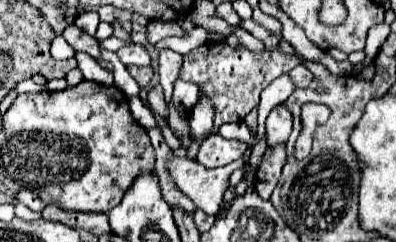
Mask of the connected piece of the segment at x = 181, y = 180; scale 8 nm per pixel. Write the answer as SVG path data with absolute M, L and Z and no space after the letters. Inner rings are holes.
M176 157L170 161L168 167L178 189L184 195L188 195L196 203L196 207L202 209L206 215L216 215L222 205L224 191L228 189L232 171L240 169L242 165L244 161L238 159L224 167L206 169L196 161L190 161L186 157Z

